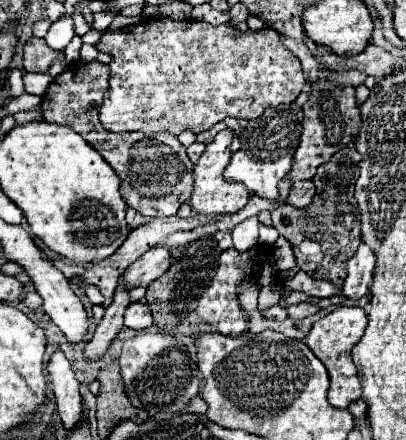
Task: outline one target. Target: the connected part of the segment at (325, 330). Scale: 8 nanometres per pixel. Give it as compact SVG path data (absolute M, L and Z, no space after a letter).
M340 305L320 321L316 321L306 337L306 345L312 349L312 353L324 363L328 375L330 375L330 389L328 389L328 401L332 407L346 409L350 403L358 401L362 397L362 387L358 379L356 365L352 361L352 347L358 343L358 339L364 335L366 329L366 313L360 307L346 307Z

